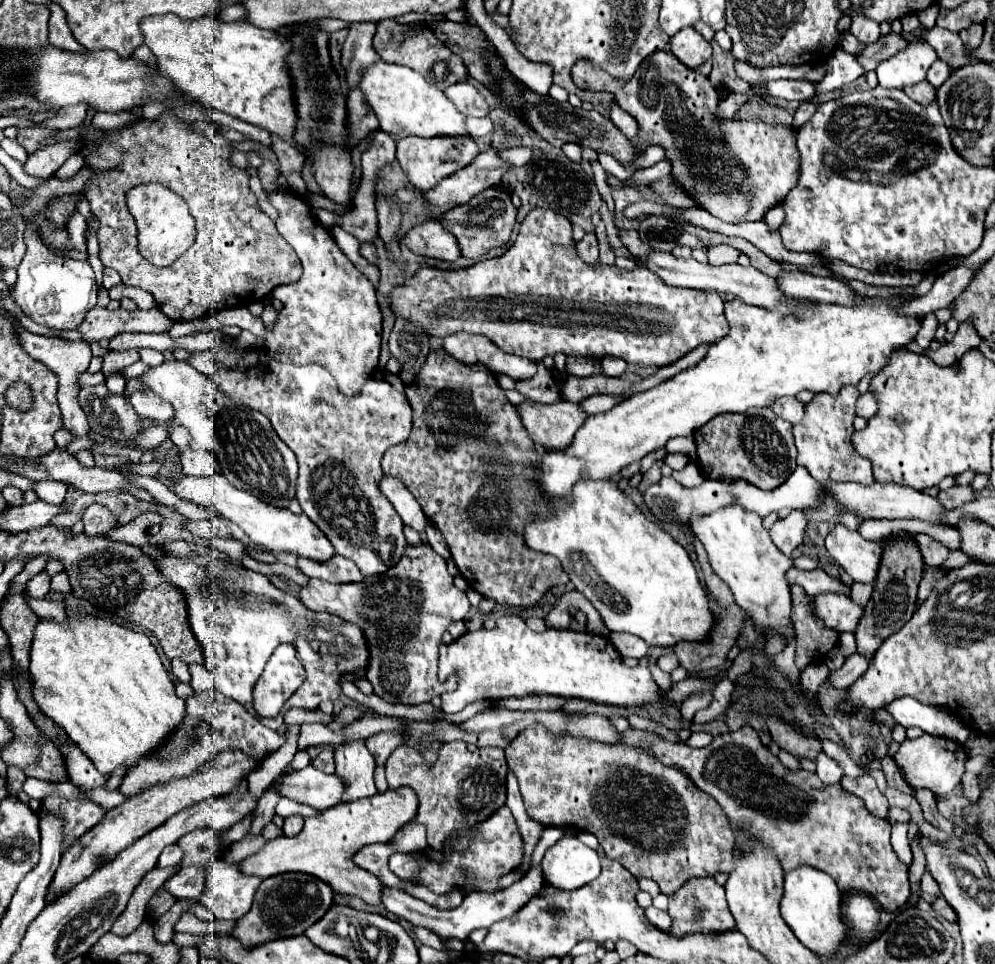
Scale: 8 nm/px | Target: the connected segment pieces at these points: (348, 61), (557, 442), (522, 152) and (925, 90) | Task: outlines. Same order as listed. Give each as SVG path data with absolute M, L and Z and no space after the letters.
M377 23L349 25L349 35L341 49L341 65L345 67L345 81L349 89L355 89L355 85L359 83L361 69L379 59L379 55L371 45L375 31L377 31Z
M525 399L521 405L517 405L517 413L535 445L545 449L567 447L573 441L575 431L587 419L581 407L569 405L569 401L543 405Z
M515 147L501 151L499 155L504 161L509 162L516 167L521 167L531 162L533 151L527 147Z
M921 81L919 85L911 85L911 87L905 87L903 89L913 101L921 103L921 105L929 105L933 99L935 99L935 89L931 83L927 81Z

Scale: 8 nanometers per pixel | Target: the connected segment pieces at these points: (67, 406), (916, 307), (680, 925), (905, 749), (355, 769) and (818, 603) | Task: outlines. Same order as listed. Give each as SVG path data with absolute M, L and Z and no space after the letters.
M19 327L19 337L21 337L21 345L23 349L39 359L41 363L45 363L59 379L59 391L57 391L57 401L59 401L59 407L61 407L61 413L63 413L63 423L65 423L65 429L69 429L73 435L81 437L81 435L93 435L99 443L111 443L111 445L117 445L117 441L111 441L111 439L103 439L101 435L93 433L87 425L87 415L83 413L79 401L77 401L77 395L79 395L79 375L89 367L89 361L91 361L91 347L83 341L67 341L67 339L57 339L57 337L43 337L43 335L33 335L25 329Z
M959 263L953 269L949 269L947 273L939 275L927 295L907 301L901 307L901 311L907 315L925 317L927 313L943 309L967 289L967 285L973 281L975 275L977 275L977 269L971 269L965 263Z
M697 877L689 879L681 889L669 895L669 915L673 919L673 927L669 933L685 935L685 933L719 933L735 927L735 919L725 901L725 889L713 877Z
M925 733L919 739L905 739L899 745L899 751L893 755L893 761L895 761L903 781L909 787L929 789L935 795L945 795L945 793L951 793L951 789L955 789L959 785L963 769L965 769L967 753L965 753L965 747L955 741L947 741L943 737L931 737Z
M355 741L341 749L335 749L335 775L339 773L345 783L341 803L375 795L377 789L373 783L373 771L375 759L371 757L363 741Z
M825 593L823 597L815 597L815 609L819 609L819 617L823 617L823 623L839 633L855 633L857 623L863 617L863 607L843 595Z

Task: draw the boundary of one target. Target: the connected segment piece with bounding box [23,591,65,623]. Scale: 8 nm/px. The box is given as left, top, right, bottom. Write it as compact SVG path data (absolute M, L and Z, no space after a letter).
M25 591L23 596L39 619L51 619L51 621L57 621L57 623L63 623L65 621L65 603L63 601L33 599L27 595L27 591Z

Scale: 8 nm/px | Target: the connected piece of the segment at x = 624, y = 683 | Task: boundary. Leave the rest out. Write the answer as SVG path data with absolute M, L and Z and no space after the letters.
M519 615L499 617L495 629L491 631L467 631L447 645L441 643L439 681L445 683L453 673L457 673L459 685L455 691L443 693L445 713L459 713L467 703L477 699L525 697L533 691L541 695L579 697L619 707L667 705L659 687L651 679L649 667L627 667L607 637L569 629L547 629L543 633L535 633Z

